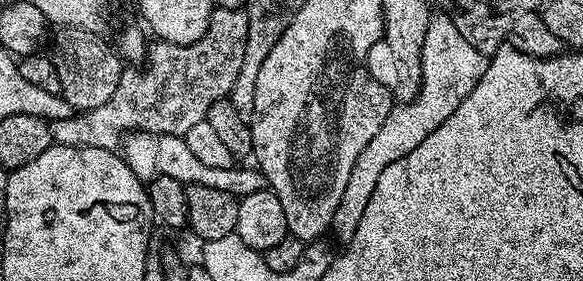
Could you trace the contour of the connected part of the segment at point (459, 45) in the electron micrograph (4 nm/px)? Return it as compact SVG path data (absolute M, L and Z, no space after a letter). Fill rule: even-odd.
M433 16L432 21L426 27L426 39L420 48L422 51L422 87L420 94L412 101L397 104L388 112L386 123L378 127L374 139L366 143L362 155L358 155L358 163L354 163L354 171L350 171L350 180L346 183L346 191L342 191L342 203L332 216L331 232L336 233L340 243L347 243L354 239L354 231L358 231L358 223L362 220L362 211L366 211L366 203L370 203L370 195L374 195L374 183L378 183L378 175L394 163L394 159L402 159L407 153L414 151L426 135L430 135L474 91L478 79L486 71L489 58L478 51L478 47L470 47L470 43L464 38L455 20L451 16Z

